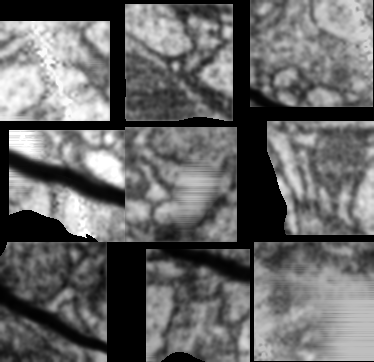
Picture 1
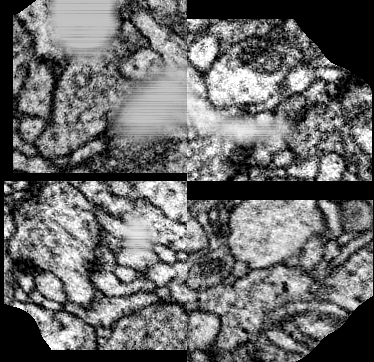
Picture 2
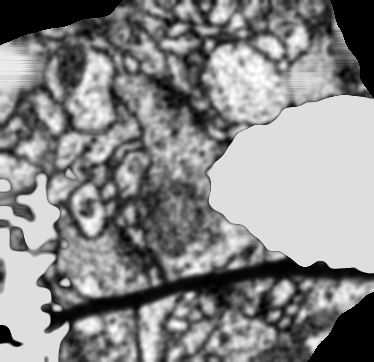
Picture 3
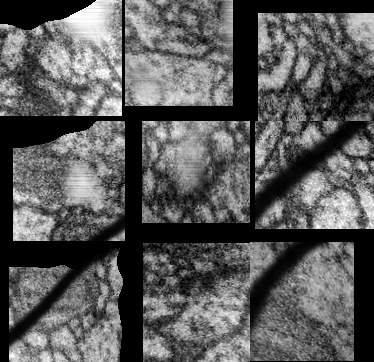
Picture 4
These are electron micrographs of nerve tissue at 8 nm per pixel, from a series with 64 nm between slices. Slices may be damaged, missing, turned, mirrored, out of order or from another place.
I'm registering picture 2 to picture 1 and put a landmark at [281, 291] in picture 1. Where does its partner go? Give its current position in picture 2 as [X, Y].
[92, 192]

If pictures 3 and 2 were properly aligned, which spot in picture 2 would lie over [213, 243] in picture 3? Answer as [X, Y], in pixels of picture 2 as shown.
[115, 190]

